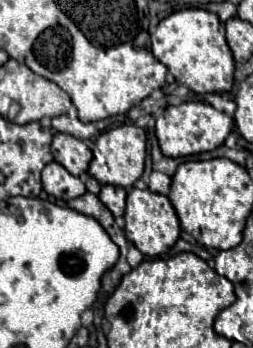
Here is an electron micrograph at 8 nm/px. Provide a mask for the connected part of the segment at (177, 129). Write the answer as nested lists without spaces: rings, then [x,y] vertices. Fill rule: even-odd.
[[[186,101],[180,105],[170,105],[156,119],[156,137],[166,157],[188,157],[204,151],[214,151],[224,143],[224,139],[232,129],[234,129],[234,119],[230,115],[202,101]]]

